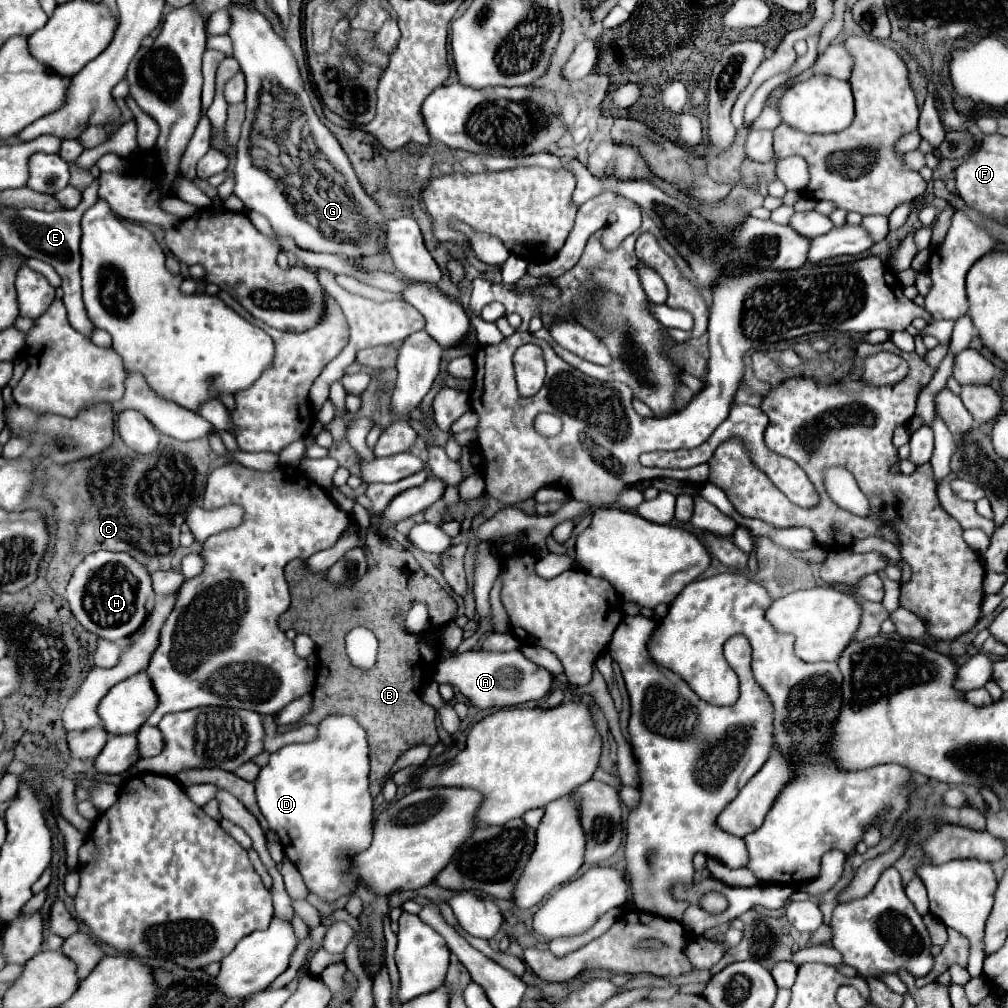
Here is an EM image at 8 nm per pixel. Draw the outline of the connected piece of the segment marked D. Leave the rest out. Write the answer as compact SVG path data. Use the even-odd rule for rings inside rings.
M327 716L317 726L317 738L303 744L287 744L271 754L267 766L255 780L257 802L269 828L281 838L287 858L299 868L307 888L327 902L333 902L355 890L355 878L347 876L349 854L365 850L371 844L373 798L369 794L369 746L367 732L353 716Z

